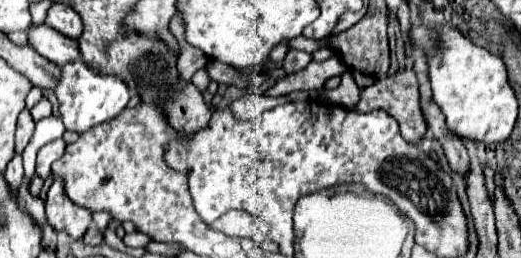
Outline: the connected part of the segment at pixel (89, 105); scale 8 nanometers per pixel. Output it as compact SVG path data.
M82 61L62 67L62 79L58 81L54 93L58 97L60 115L62 115L66 129L78 131L78 133L84 133L92 129L94 125L114 119L126 107L130 99L128 87L126 83L122 83L122 79L114 75L98 75L94 69L86 67L86 63Z

